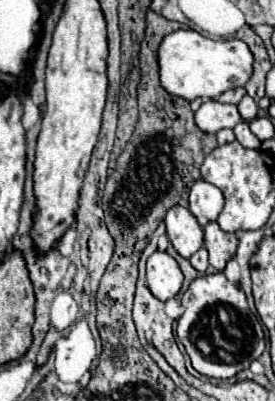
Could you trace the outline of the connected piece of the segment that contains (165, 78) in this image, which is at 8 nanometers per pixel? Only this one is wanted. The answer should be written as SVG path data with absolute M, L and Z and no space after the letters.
M176 30L170 32L158 48L158 66L160 66L160 84L170 96L180 96L188 102L196 98L216 100L222 92L230 88L244 86L252 76L252 52L248 46L238 40L212 40L202 36L196 30Z

